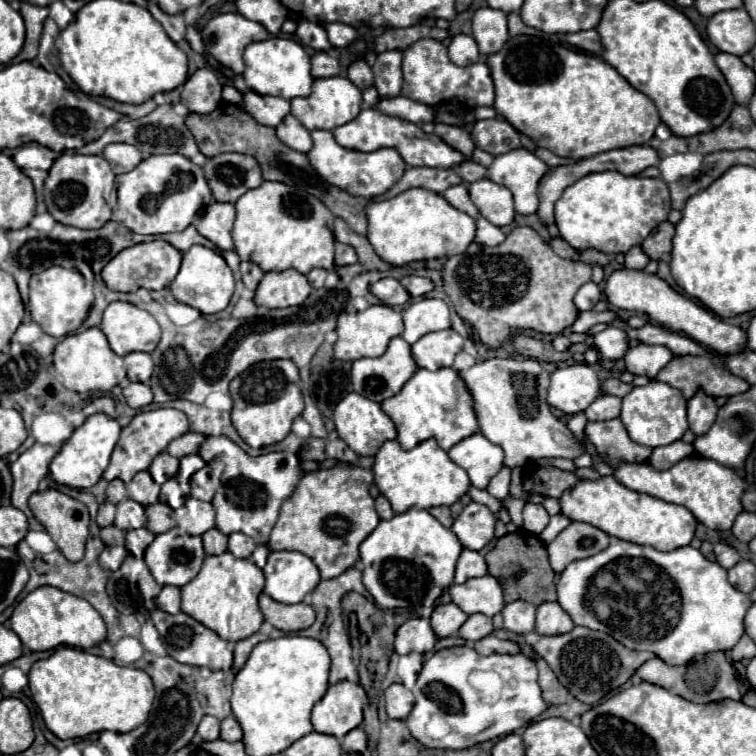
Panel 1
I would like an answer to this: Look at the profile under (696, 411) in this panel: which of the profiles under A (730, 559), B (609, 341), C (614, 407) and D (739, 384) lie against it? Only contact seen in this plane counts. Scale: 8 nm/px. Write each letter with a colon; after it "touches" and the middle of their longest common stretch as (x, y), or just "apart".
A: apart
B: apart
C: apart
D: touches (704, 393)

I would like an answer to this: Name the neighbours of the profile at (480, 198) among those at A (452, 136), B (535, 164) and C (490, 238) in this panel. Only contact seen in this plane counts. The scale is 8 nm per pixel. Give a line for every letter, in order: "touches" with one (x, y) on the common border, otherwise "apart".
A: apart
B: touches (507, 188)
C: touches (489, 221)

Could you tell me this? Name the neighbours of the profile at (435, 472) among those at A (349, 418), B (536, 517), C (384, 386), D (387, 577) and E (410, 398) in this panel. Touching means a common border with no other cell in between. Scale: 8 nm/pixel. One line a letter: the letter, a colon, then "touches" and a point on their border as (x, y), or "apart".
A: touches (382, 444)
B: apart
C: apart
D: touches (410, 508)
E: touches (419, 443)

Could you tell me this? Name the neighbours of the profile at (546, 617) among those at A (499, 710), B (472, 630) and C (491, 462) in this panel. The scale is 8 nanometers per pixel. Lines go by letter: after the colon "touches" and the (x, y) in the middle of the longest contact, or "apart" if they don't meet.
A: apart
B: apart
C: apart

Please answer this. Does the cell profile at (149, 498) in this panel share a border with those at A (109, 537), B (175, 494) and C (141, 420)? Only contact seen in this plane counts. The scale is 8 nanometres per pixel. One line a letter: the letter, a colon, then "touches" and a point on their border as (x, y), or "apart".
A: apart
B: touches (159, 492)
C: touches (136, 474)

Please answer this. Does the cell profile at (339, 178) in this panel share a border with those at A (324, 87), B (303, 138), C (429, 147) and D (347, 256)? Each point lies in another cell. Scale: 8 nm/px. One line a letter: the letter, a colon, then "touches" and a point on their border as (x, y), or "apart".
A: touches (321, 129)
B: touches (312, 142)
C: touches (369, 151)
D: apart

